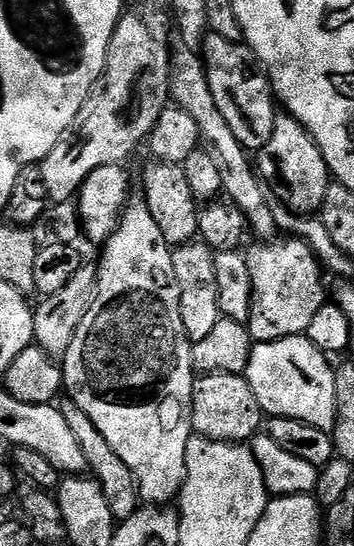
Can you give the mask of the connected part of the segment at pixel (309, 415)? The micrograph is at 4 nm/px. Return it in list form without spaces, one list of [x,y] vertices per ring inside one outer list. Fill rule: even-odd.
[[[306,336],[282,338],[252,345],[245,375],[264,415],[301,420],[313,428],[334,431],[337,416],[337,388],[332,359]]]

